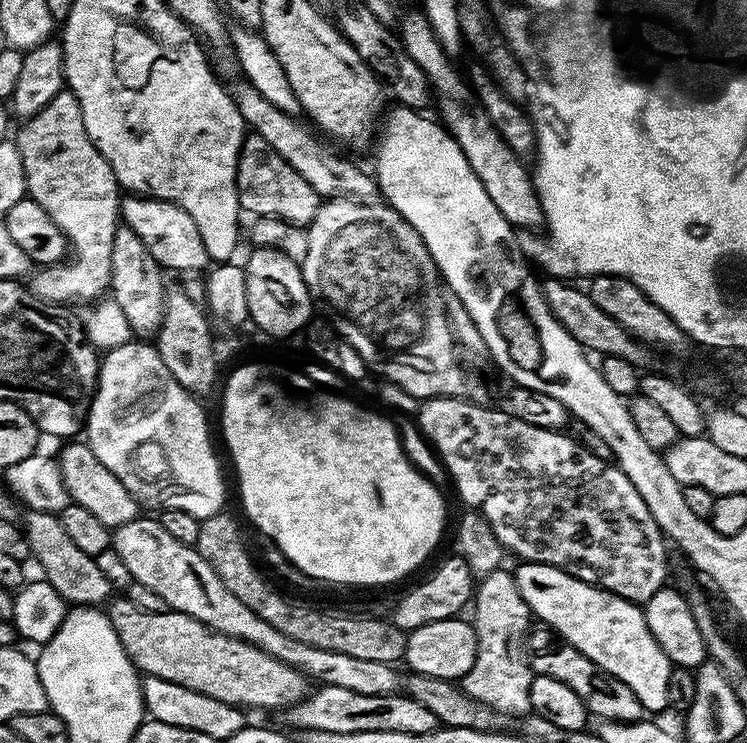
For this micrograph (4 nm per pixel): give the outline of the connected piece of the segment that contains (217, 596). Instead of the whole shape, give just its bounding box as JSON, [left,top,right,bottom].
[112,518,402,696]

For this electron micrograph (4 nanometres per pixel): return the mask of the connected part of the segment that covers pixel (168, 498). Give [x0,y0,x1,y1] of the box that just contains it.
[86,342,225,521]

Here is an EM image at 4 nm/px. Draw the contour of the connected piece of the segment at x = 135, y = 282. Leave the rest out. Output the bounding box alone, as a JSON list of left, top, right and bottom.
[110,222,165,338]

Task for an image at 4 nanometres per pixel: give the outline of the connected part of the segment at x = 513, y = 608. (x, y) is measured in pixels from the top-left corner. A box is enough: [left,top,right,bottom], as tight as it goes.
[462,570,533,718]

